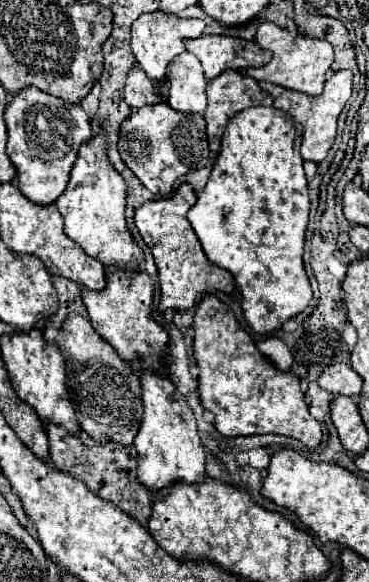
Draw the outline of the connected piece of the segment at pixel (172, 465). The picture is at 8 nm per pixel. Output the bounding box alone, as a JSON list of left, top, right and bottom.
[135,371,205,493]

